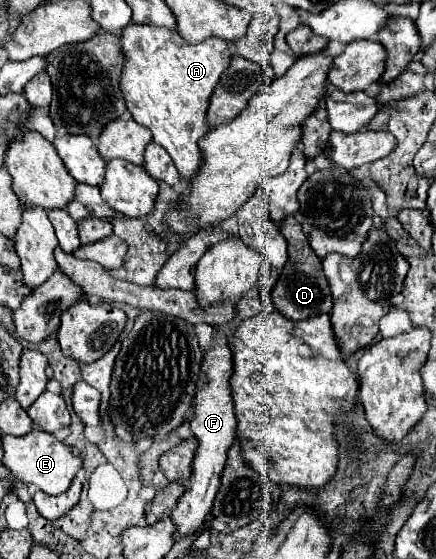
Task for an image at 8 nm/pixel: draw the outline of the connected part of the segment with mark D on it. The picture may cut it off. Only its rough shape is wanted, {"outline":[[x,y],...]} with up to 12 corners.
{"outline":[[293,215],[281,221],[289,259],[271,303],[293,321],[333,305],[321,259]]}

